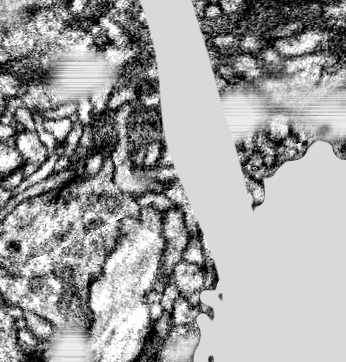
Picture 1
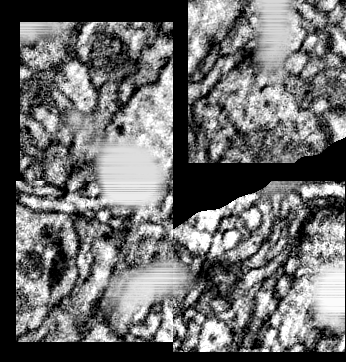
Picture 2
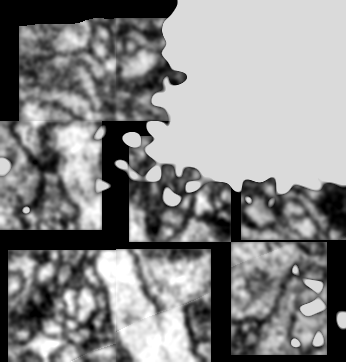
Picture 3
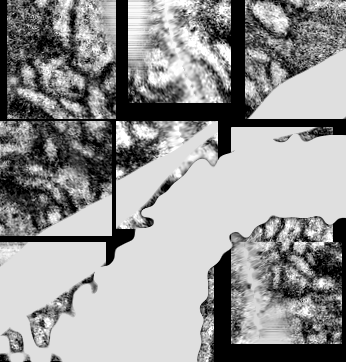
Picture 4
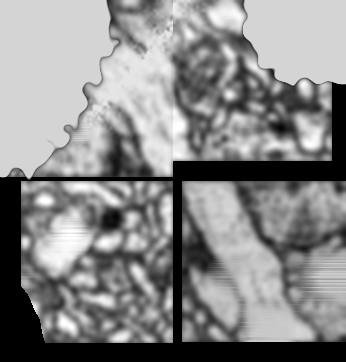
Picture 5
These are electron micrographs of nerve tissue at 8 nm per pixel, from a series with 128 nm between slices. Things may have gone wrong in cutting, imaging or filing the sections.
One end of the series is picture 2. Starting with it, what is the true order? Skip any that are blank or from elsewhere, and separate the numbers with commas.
2, 5, 3, 1, 4

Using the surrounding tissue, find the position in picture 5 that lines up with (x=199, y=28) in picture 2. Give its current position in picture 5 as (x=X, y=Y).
(x=162, y=143)

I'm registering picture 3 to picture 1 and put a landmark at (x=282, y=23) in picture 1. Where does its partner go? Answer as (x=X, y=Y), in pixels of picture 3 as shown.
(x=89, y=92)

